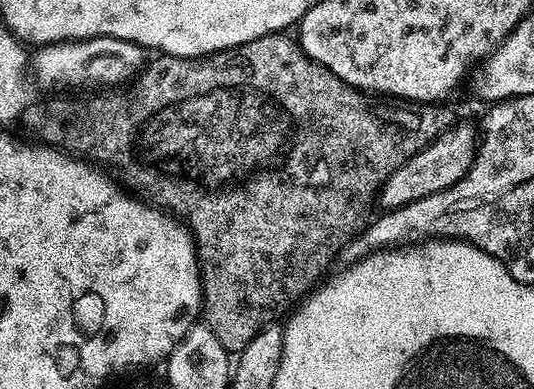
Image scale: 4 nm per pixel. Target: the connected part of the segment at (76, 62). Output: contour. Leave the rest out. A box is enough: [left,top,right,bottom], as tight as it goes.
[32,37,144,91]

